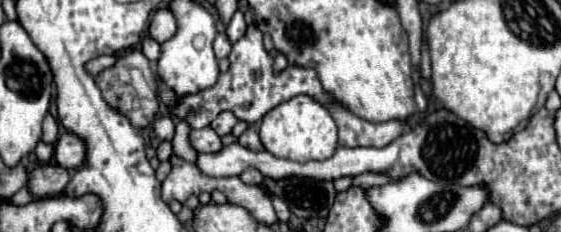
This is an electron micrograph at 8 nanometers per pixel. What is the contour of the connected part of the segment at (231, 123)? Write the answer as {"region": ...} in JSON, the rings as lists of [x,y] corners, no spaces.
{"region":[[[223,111],[223,113],[219,113],[219,117],[211,123],[211,127],[215,129],[215,133],[217,135],[227,135],[227,133],[231,133],[231,129],[235,127],[235,123],[237,123],[237,119],[235,119],[235,115],[231,113],[231,111]]]}

